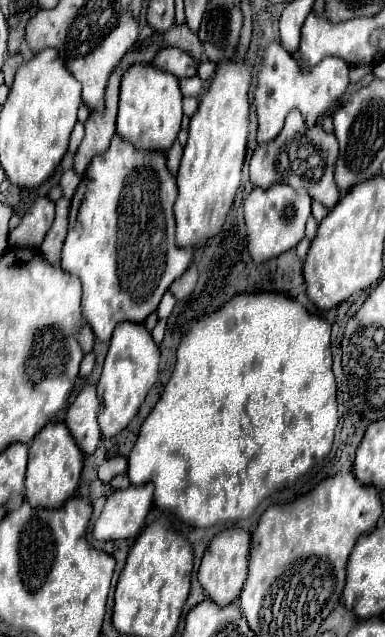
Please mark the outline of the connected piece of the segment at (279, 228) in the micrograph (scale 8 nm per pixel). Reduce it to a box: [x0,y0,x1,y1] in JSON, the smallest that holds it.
[244,182,312,262]

